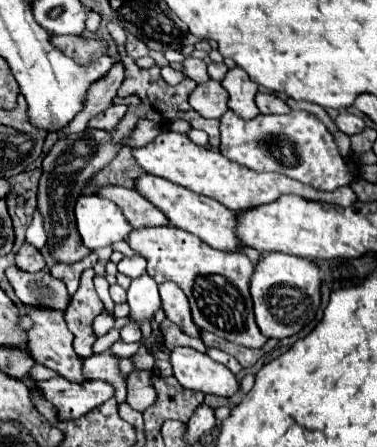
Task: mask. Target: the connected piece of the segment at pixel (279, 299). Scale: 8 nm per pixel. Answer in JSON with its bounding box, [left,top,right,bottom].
[251,255,321,339]

